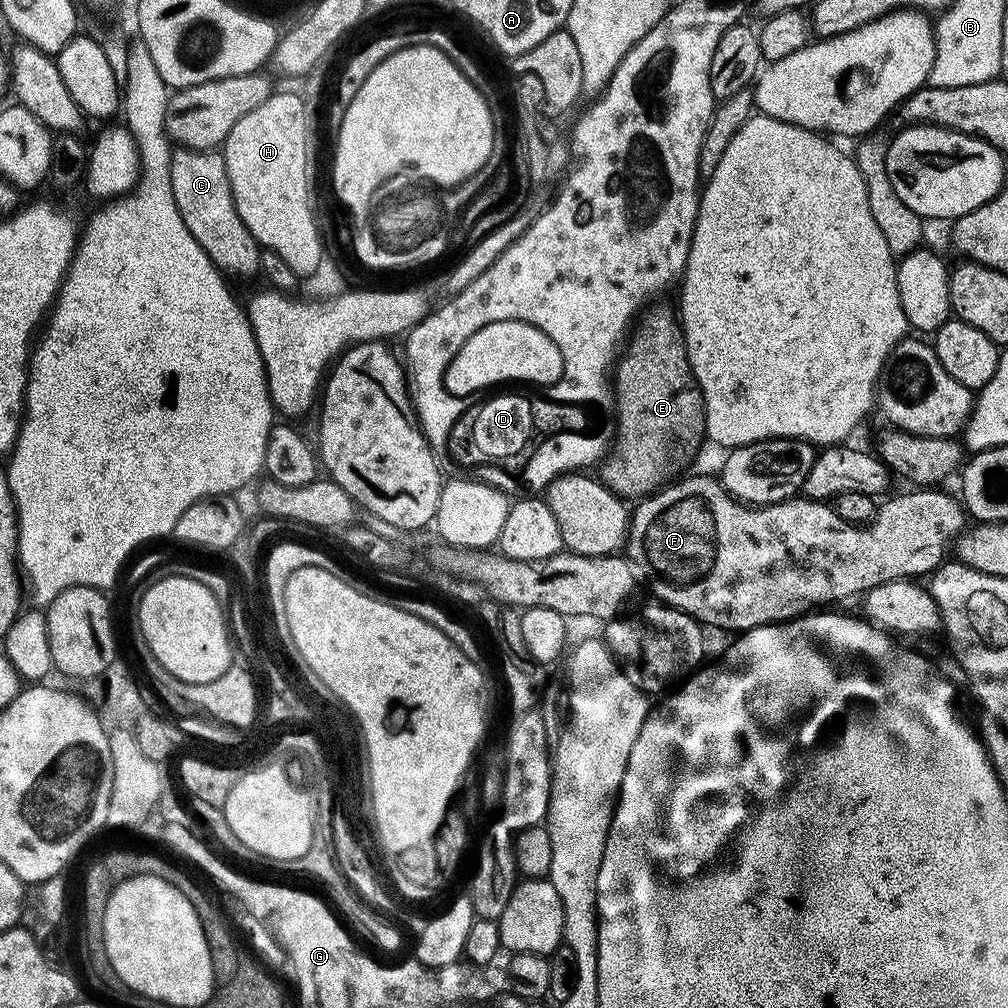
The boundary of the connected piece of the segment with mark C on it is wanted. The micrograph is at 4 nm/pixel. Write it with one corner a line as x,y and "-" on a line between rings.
177,147
170,162
170,190
174,190
174,206
178,206
182,222
186,222
186,230
194,234
194,242
206,250
221,273
232,277
252,276
261,271
261,246
246,222
242,222
242,214
238,214
223,151

